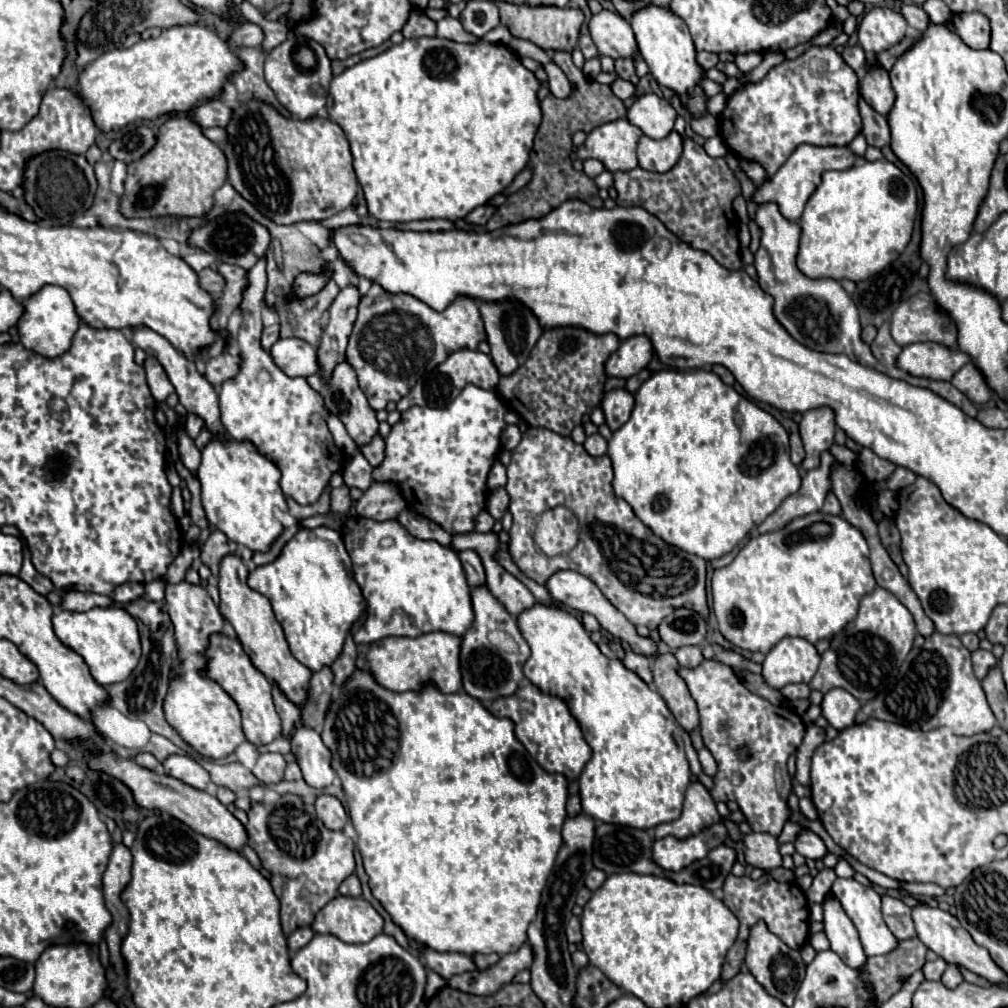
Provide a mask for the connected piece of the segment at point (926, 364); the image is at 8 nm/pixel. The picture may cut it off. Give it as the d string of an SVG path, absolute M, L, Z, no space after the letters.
M918 342L904 346L902 352L896 358L896 366L910 372L912 376L930 378L930 380L950 380L964 364L968 364L972 358L968 358L966 352L960 350L946 350L946 346L938 346L934 342Z

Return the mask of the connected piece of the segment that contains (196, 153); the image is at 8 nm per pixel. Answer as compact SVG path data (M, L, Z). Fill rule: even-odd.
M168 116L158 128L156 144L140 160L128 164L120 212L128 218L202 216L214 204L214 192L226 182L224 152L204 136L202 128L184 116Z

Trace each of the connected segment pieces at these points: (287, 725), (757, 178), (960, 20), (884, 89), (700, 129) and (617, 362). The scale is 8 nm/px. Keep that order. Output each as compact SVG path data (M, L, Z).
M274 684L272 694L274 694L274 704L276 704L276 710L278 710L278 716L280 716L280 720L282 720L284 736L288 736L288 732L300 722L300 710L298 710L298 706L296 706L294 702L290 702L290 700L282 694L282 690L280 690L276 684Z
M740 160L740 164L742 164L742 170L754 180L756 186L760 186L760 184L768 178L766 170L762 170L762 166L758 166L758 162L742 162L742 160Z
M982 12L954 14L954 26L958 36L970 48L988 48L990 44L990 22Z
M868 58L868 68L864 78L860 80L860 92L866 98L866 102L882 116L888 116L888 112L894 106L896 94L890 86L890 78L886 70L878 70L874 66L874 58Z
M702 114L702 116L686 116L688 124L692 126L692 130L704 138L712 138L718 134L718 122L714 116L710 114Z
M630 336L620 342L620 348L608 358L606 374L630 378L648 366L652 358L652 342L648 336Z

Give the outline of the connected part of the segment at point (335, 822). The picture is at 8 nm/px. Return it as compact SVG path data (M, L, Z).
M320 794L316 798L316 812L324 826L330 830L342 830L344 824L348 822L348 812L340 804L340 800L328 794Z

